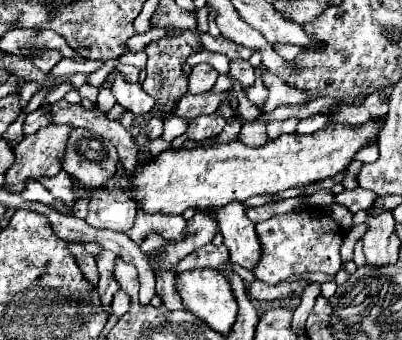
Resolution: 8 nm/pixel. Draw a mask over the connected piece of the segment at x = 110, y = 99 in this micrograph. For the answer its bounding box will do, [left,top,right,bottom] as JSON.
[96,87,116,114]

